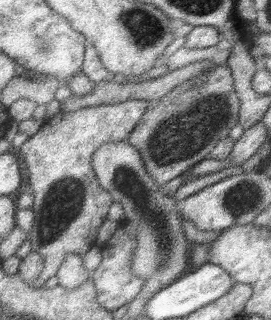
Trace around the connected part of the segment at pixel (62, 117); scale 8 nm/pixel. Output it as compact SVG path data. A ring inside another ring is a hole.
M126 100L116 104L80 108L74 112L60 110L16 150L16 154L24 160L28 174L26 178L34 198L30 206L34 210L34 226L28 232L32 252L44 258L42 274L30 286L40 288L48 278L56 276L68 254L84 258L86 252L94 246L98 228L108 218L108 210L114 200L110 192L98 184L98 178L90 166L92 152L100 148L100 144L112 140L124 142L140 124L140 118L144 116L148 104L148 100Z

